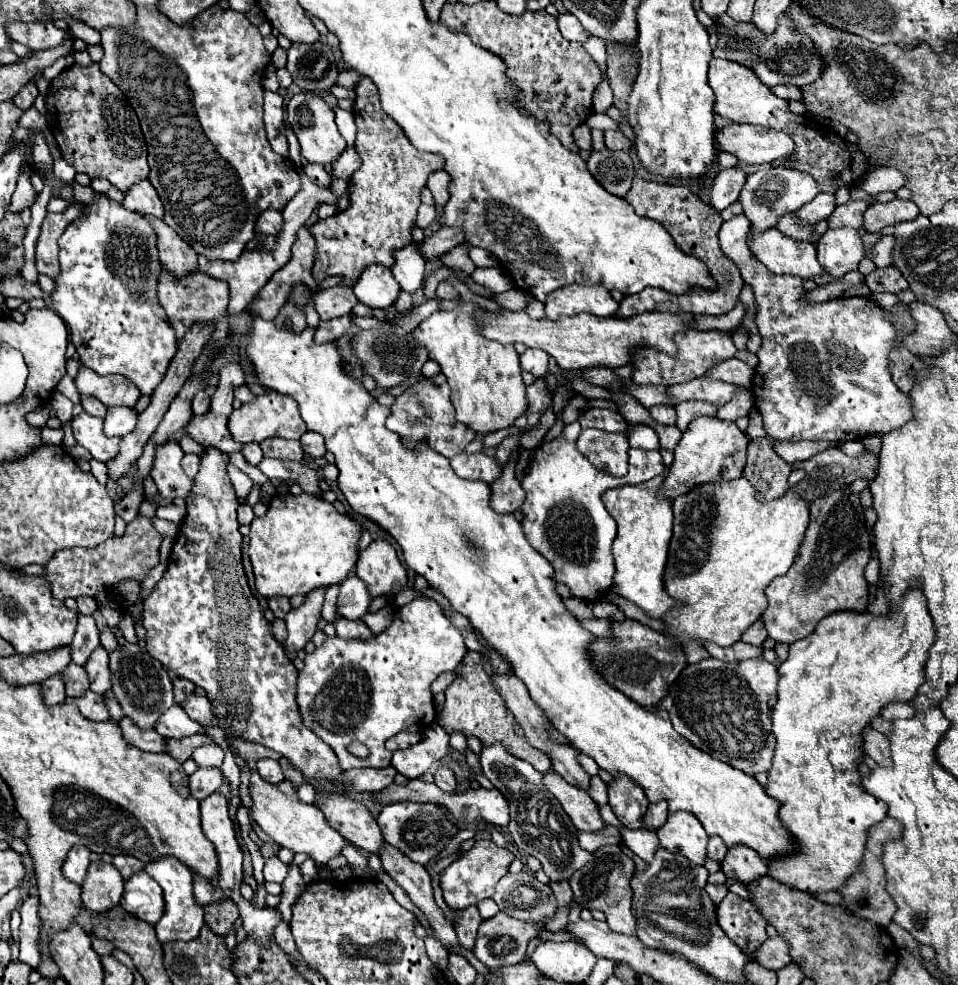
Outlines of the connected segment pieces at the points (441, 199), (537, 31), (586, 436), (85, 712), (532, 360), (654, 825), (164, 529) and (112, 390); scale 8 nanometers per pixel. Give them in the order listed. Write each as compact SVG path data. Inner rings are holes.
M435 171L429 175L429 181L427 181L427 187L431 189L433 193L433 199L435 199L435 205L445 205L447 203L447 197L449 197L449 183L451 183L451 177L447 175L447 171Z
M481 1L475 5L461 5L461 3L445 3L441 9L441 23L447 25L451 31L459 31L471 37L471 41L497 57L503 59L507 65L507 77L513 81L513 85L519 89L517 93L517 105L523 107L527 113L531 113L537 121L545 121L551 127L551 133L559 137L567 149L573 153L579 153L579 147L573 141L573 129L593 113L591 97L597 85L601 83L603 75L599 65L591 59L591 55L583 49L577 41L567 41L557 27L557 19L551 17L547 11L523 11L521 15L507 15L503 13L495 1Z
M583 429L577 439L577 449L597 467L615 477L628 471L628 431L607 433L601 429Z
M87 691L85 695L81 695L77 699L71 699L71 701L79 707L79 711L81 711L81 715L85 719L91 719L91 721L109 721L109 711L107 711L101 695L97 695L93 691Z
M525 349L525 353L519 357L521 369L533 373L535 377L543 377L547 373L549 355L543 349Z
M665 801L651 803L647 807L647 813L643 815L643 821L645 821L645 829L649 829L649 831L657 831L659 827L663 827L665 821L667 821L667 805L665 805Z
M153 517L151 519L151 523L153 523L153 527L161 533L161 535L171 535L171 537L175 537L177 535L177 531L179 531L179 523L171 523L171 521L163 521L163 519L159 519L159 517Z
M85 365L79 367L75 387L79 395L97 397L105 407L133 407L141 395L139 389L135 389L135 385L131 385L123 375L101 377Z

